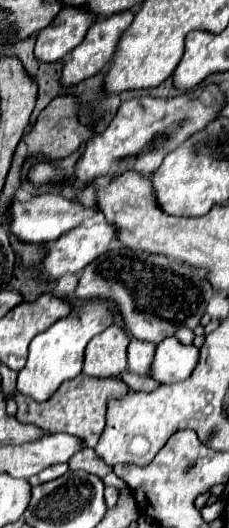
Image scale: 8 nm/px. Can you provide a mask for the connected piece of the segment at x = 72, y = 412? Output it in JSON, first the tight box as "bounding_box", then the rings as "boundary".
{"bounding_box":[16,374,130,448],"boundary":[[[80,374],[78,378],[64,382],[64,386],[60,386],[58,394],[54,394],[54,398],[50,398],[50,402],[34,402],[32,398],[16,394],[16,402],[18,402],[16,418],[20,422],[36,424],[36,426],[44,428],[48,434],[66,432],[66,434],[78,436],[86,442],[88,448],[94,448],[106,428],[108,402],[126,396],[128,390],[130,388],[120,378],[90,378],[90,376]]]}

